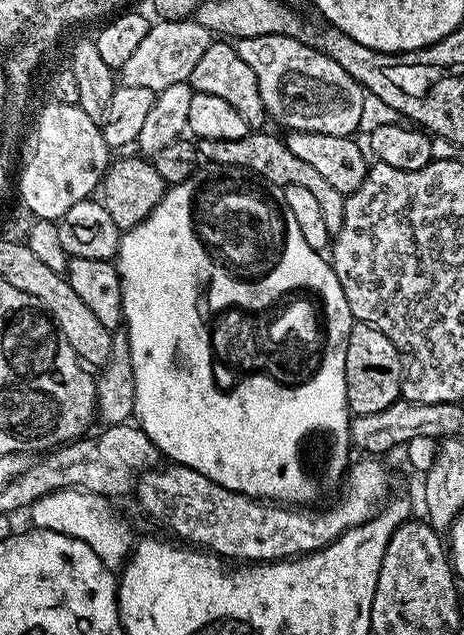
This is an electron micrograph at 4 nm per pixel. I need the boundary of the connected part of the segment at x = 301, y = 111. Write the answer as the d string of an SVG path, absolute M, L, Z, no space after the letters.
M260 35L259 37L237 38L236 48L240 59L256 71L256 79L260 87L260 99L266 108L267 118L271 122L283 125L286 131L314 132L320 135L349 137L357 134L358 124L362 121L362 112L366 109L367 94L361 85L340 67L328 55L318 49L308 47L291 37L284 35Z

